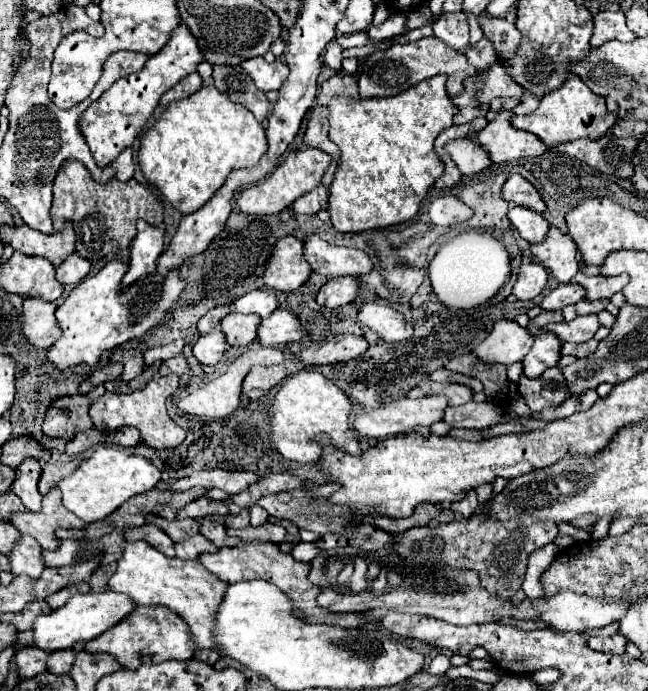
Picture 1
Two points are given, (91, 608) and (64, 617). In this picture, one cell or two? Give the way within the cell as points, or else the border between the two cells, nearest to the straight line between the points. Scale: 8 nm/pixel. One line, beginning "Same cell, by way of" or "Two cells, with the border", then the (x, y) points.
Same cell, by way of (79, 618)

